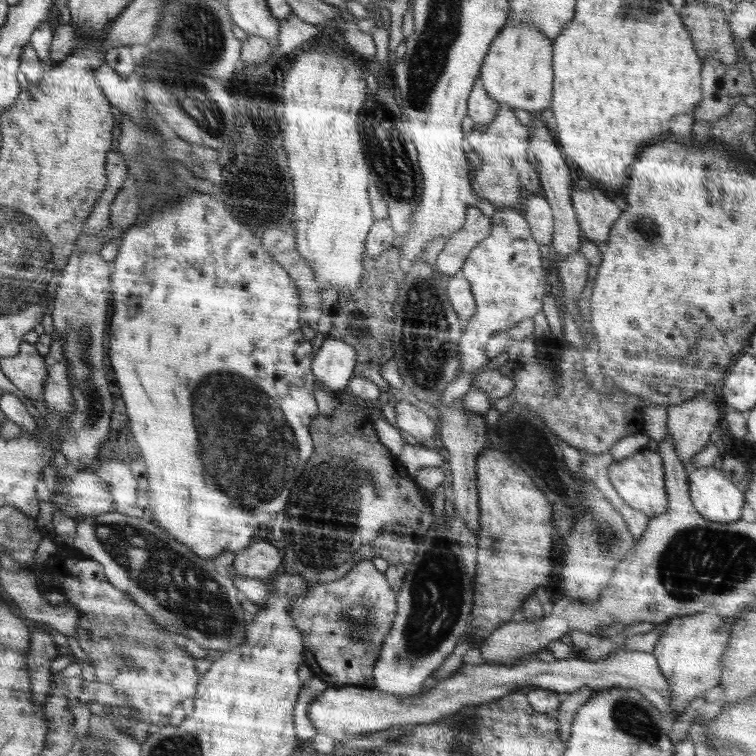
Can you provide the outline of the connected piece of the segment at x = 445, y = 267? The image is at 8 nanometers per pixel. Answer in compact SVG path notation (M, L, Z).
M476 205L466 209L464 224L452 238L446 242L444 249L437 256L435 266L446 277L463 270L465 260L471 251L491 233L492 218L484 215Z

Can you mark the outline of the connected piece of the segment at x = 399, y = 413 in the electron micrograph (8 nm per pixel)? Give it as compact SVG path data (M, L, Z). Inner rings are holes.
M398 401L395 405L396 426L408 440L418 444L431 443L438 426L424 411L408 401Z

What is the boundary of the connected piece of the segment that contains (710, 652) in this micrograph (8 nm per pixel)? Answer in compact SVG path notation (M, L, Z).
M708 609L700 614L672 618L666 623L666 630L660 635L652 654L669 682L673 694L671 707L674 718L689 706L693 698L704 696L707 690L719 685L720 662L726 653L731 635L729 622L725 618L720 618L716 610Z

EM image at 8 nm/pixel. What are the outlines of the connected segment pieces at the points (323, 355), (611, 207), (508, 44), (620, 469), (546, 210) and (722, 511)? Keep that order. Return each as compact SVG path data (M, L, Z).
M328 336L315 354L311 371L319 386L330 391L333 398L348 391L348 382L354 375L356 351L343 340Z
M600 189L572 191L571 201L586 239L603 246L623 210L614 204L611 194Z
M506 23L490 43L478 80L499 108L538 114L552 102L553 48L551 40L534 25Z
M642 448L638 453L634 453L628 458L615 460L608 467L607 475L618 496L634 510L643 512L650 519L666 510L668 497L665 487L665 470L662 457L658 452Z
M532 194L523 215L528 221L532 238L538 246L549 246L553 240L554 217L547 198L542 194Z
M704 465L687 475L689 497L694 508L713 523L730 523L740 519L744 493L726 478L718 465Z

